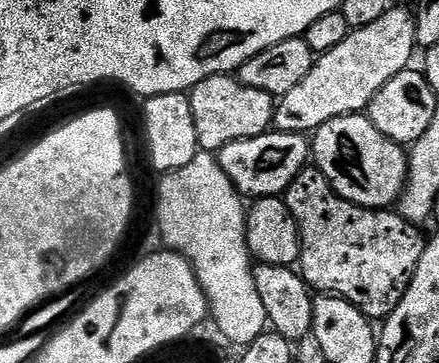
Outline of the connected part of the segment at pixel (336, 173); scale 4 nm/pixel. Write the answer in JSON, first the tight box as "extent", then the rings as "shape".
{"extent":[311,114,409,209],"shape":[[[365,114],[331,118],[312,133],[311,160],[340,196],[361,208],[392,209],[400,201],[409,177],[406,149],[391,142],[387,134],[379,134]]]}

